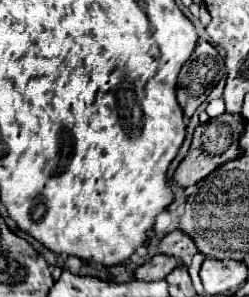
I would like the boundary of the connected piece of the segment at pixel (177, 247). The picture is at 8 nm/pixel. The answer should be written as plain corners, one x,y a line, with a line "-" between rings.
174,230
172,234
168,234
168,236
160,242
158,252
184,260
186,256
192,256
192,254
196,254
198,250
196,250
196,246
194,246
194,242
192,242
190,236
186,236
182,230

